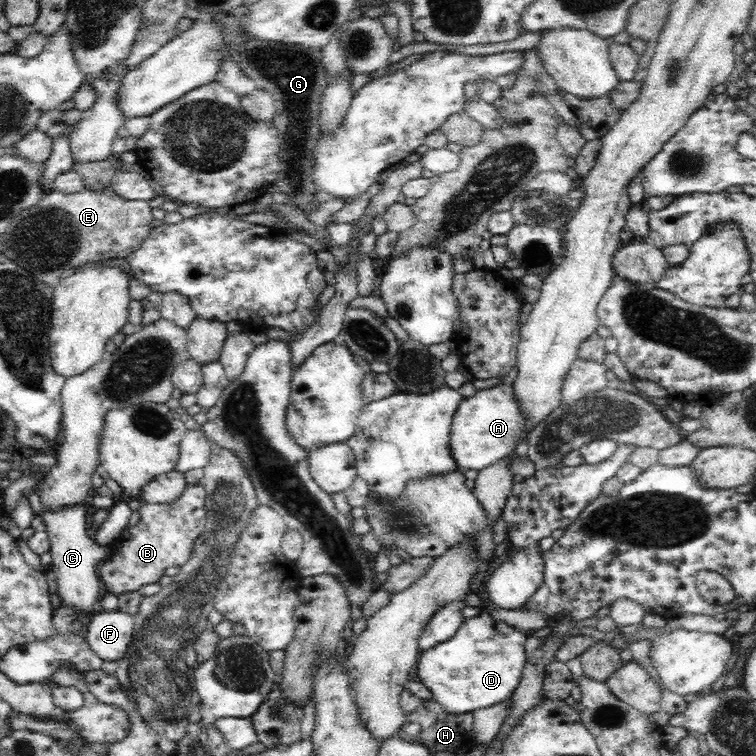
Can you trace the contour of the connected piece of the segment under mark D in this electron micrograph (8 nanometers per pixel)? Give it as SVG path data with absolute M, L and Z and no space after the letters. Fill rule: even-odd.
M480 612L479 615L467 618L460 625L456 634L434 648L420 654L413 671L417 673L420 681L434 694L434 700L452 714L472 713L476 710L494 706L506 698L511 698L513 691L523 673L526 664L527 653L524 650L524 642L527 636L501 620L494 620L488 612Z

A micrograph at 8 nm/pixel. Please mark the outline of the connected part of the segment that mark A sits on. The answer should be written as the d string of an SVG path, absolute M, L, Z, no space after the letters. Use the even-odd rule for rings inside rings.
M497 385L479 389L474 396L460 401L451 424L450 451L460 470L480 471L514 452L527 437L525 416L521 413L513 385Z

